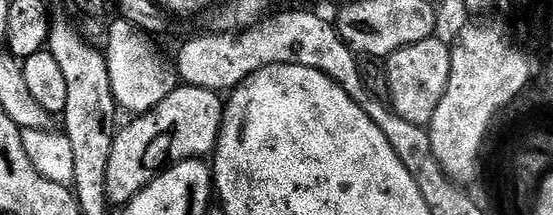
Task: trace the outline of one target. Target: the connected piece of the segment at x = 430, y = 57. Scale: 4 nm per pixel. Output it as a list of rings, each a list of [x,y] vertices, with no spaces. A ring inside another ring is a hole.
[[[440,38],[415,42],[391,54],[387,58],[387,64],[389,69],[385,76],[389,79],[388,99],[393,111],[412,124],[429,125],[433,121],[435,110],[439,110],[439,102],[443,102],[443,94],[451,78],[453,54],[450,45],[445,45]]]

